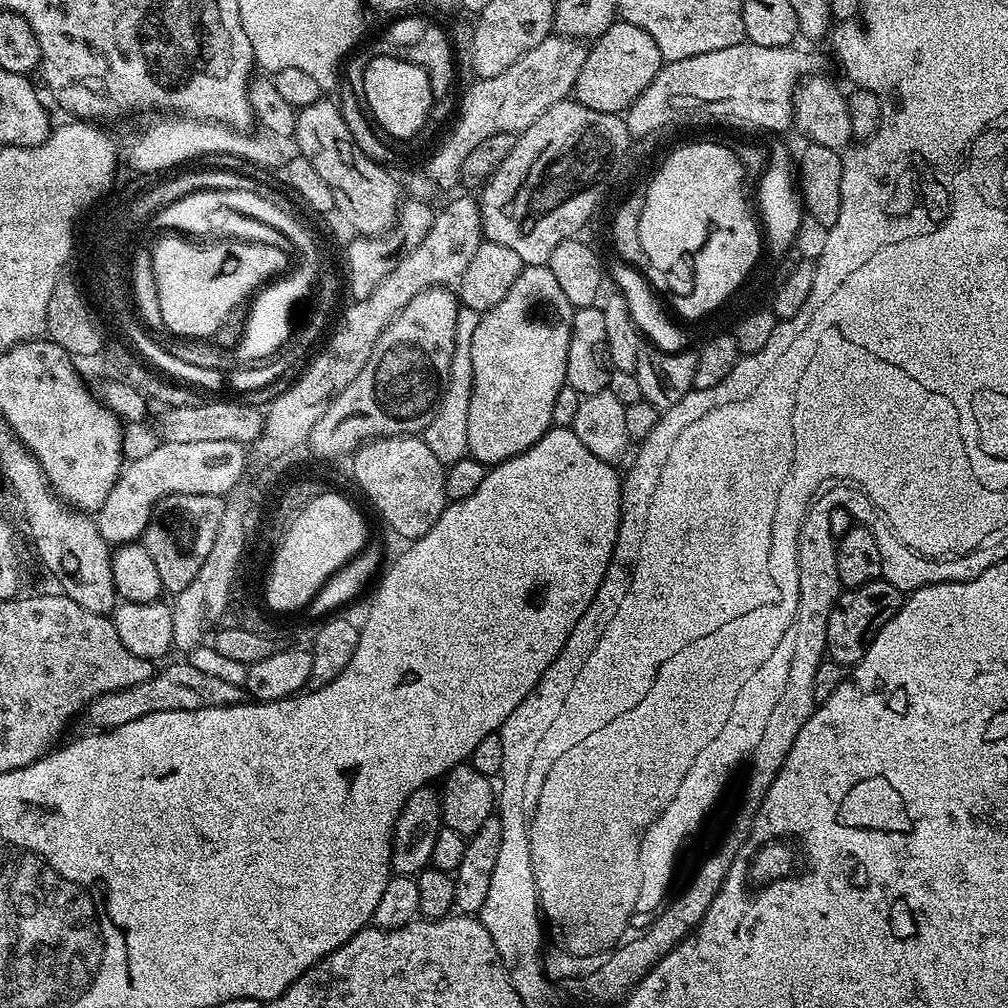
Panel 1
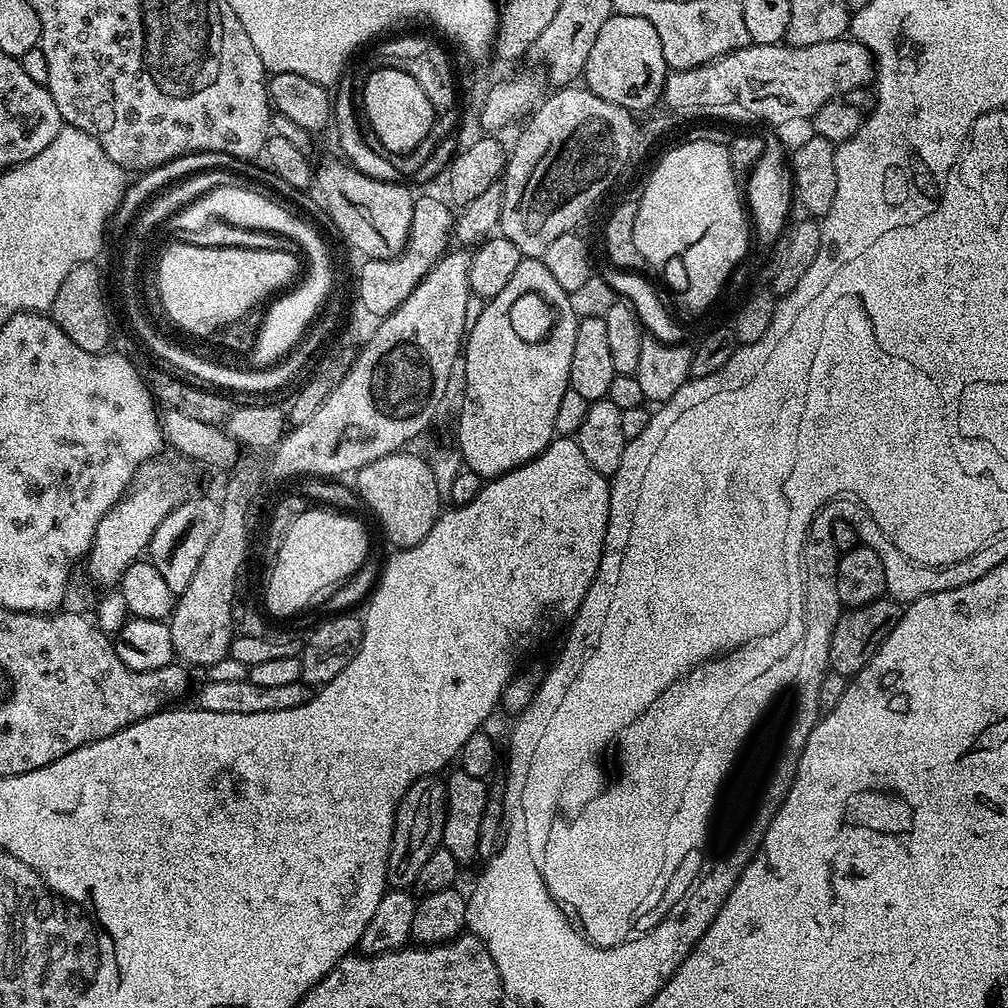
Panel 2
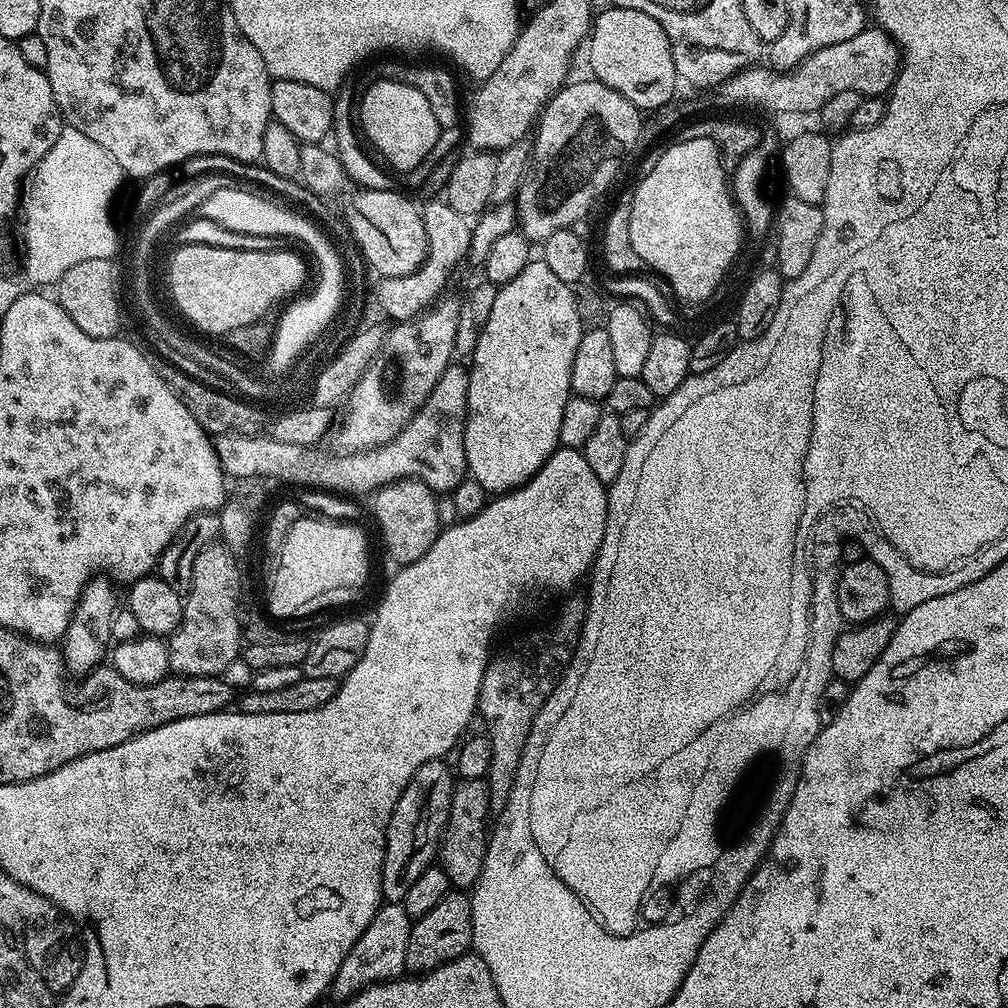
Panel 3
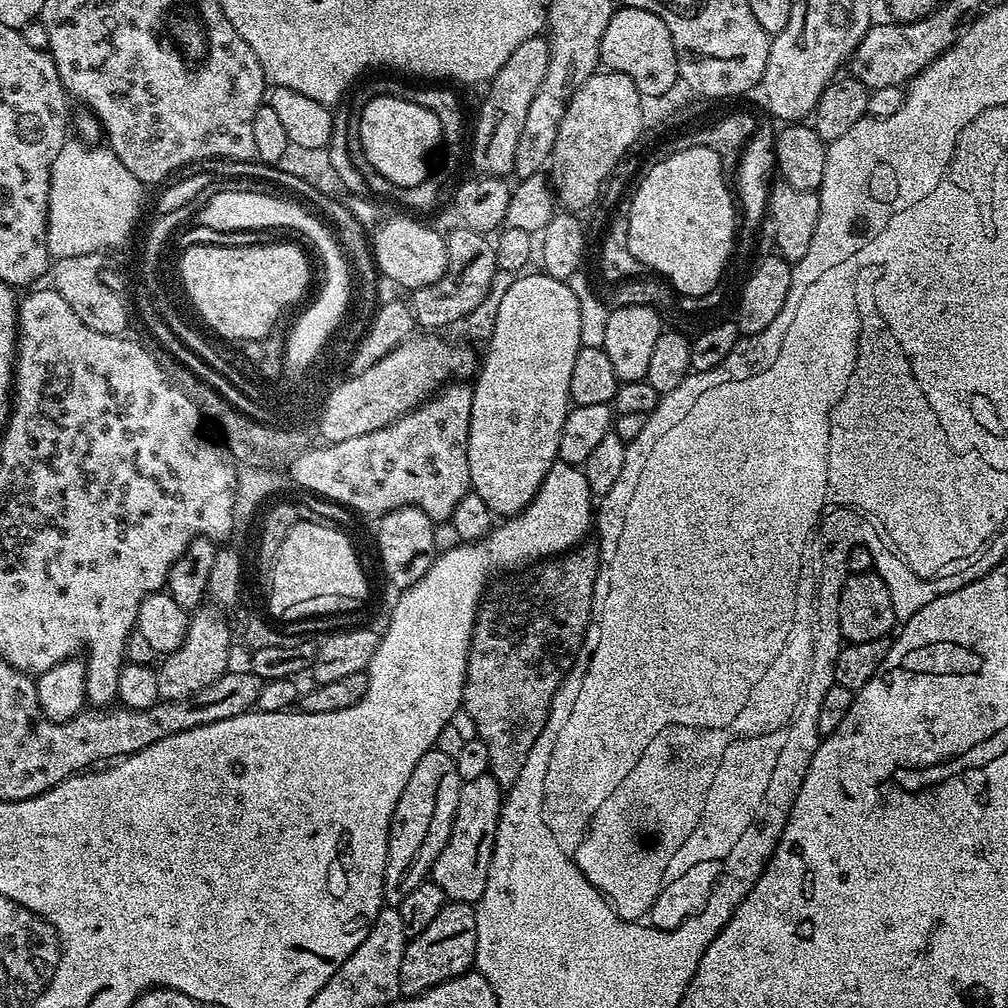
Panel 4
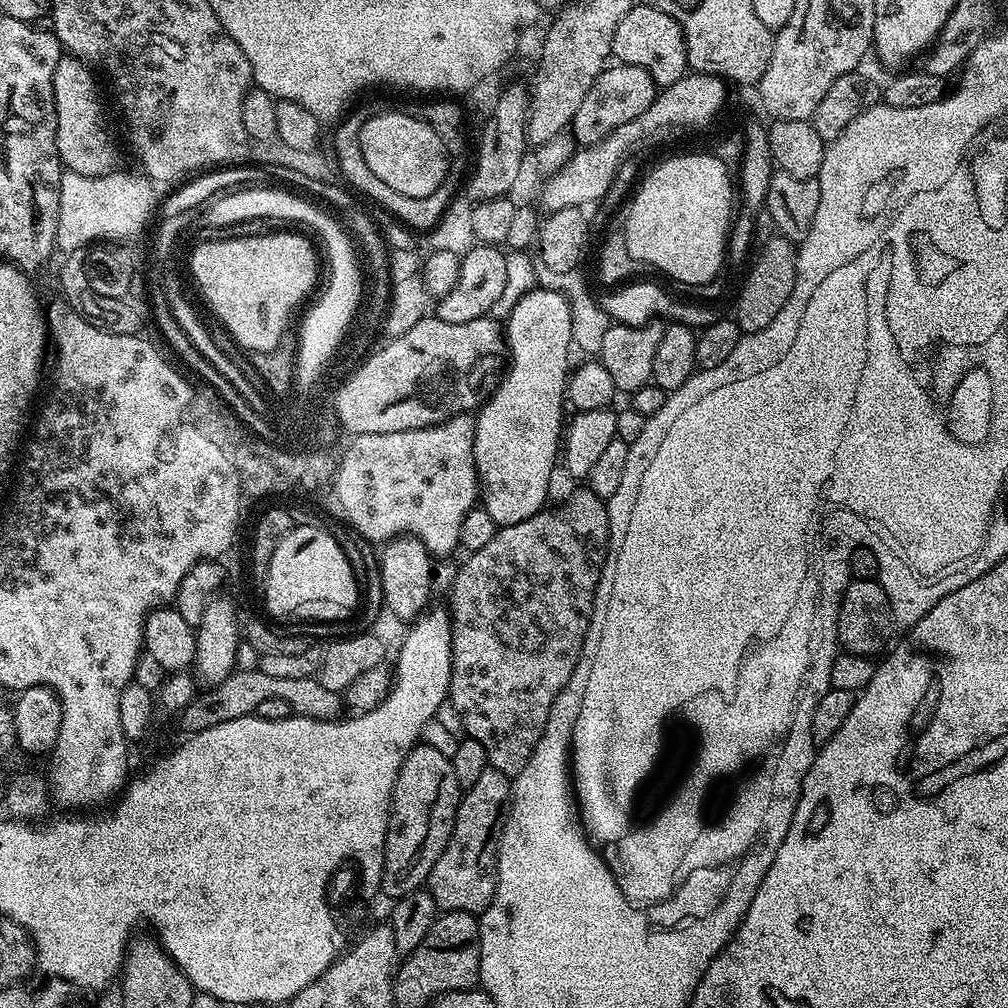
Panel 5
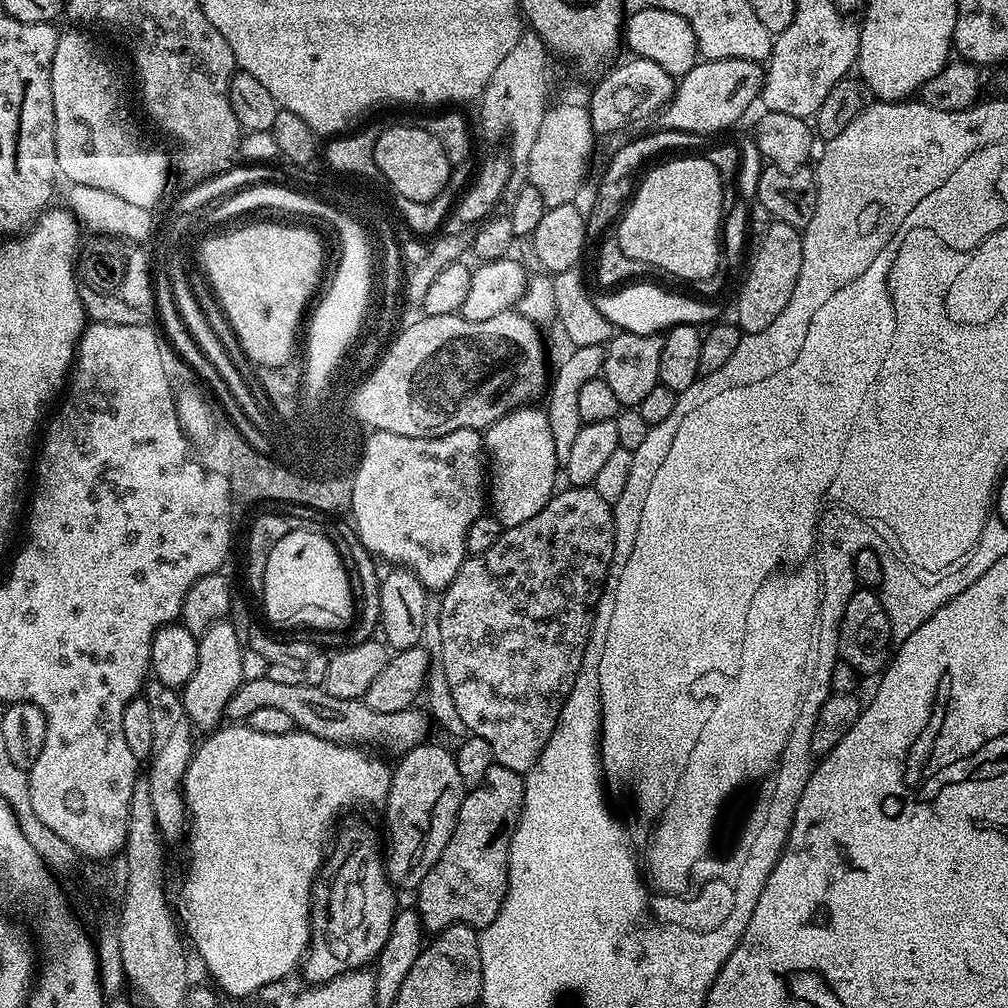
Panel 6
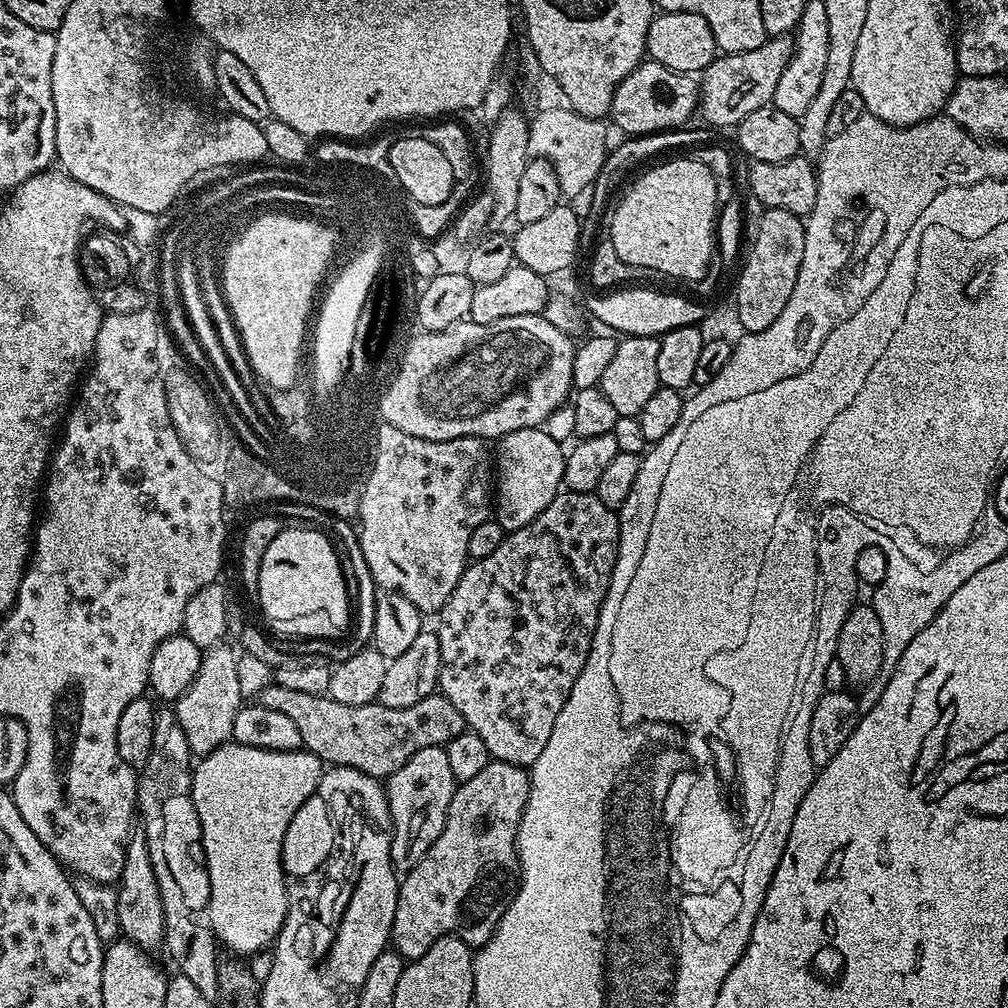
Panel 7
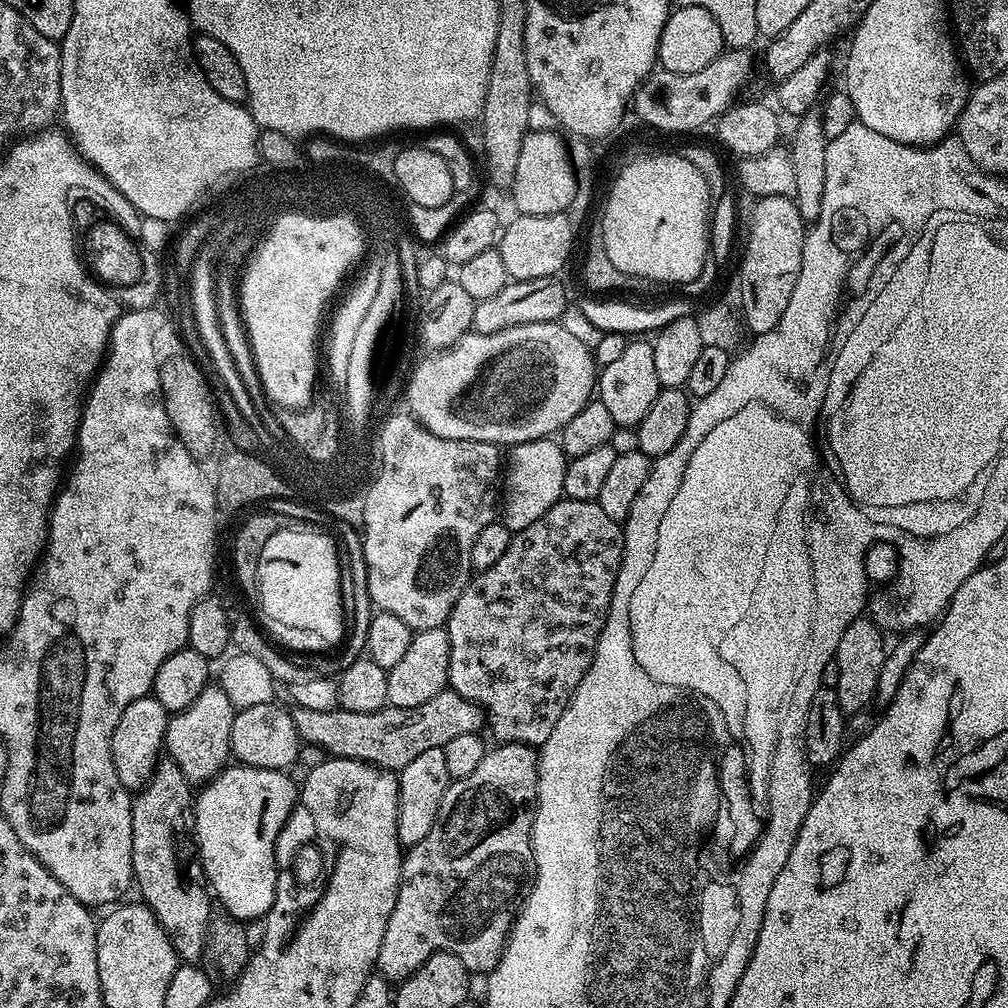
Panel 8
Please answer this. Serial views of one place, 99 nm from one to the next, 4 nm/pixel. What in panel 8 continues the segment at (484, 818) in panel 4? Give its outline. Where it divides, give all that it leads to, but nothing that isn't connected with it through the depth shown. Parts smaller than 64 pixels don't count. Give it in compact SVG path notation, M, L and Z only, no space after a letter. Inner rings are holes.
M500 744L493 747L482 758L482 763L461 780L451 781L442 798L442 806L438 810L438 818L434 826L430 826L430 834L422 838L422 842L411 845L403 853L400 862L400 885L394 902L394 910L390 914L390 922L386 922L386 934L382 934L382 950L378 950L376 968L379 975L389 982L399 982L414 974L426 958L430 958L435 952L449 952L466 966L470 974L487 974L495 968L500 956L504 953L504 946L508 942L508 934L512 930L512 923L516 920L521 904L524 903L530 885L534 880L534 865L532 862L532 820L536 817L536 789L540 787L540 773L538 771L538 752L535 747L527 744Z

